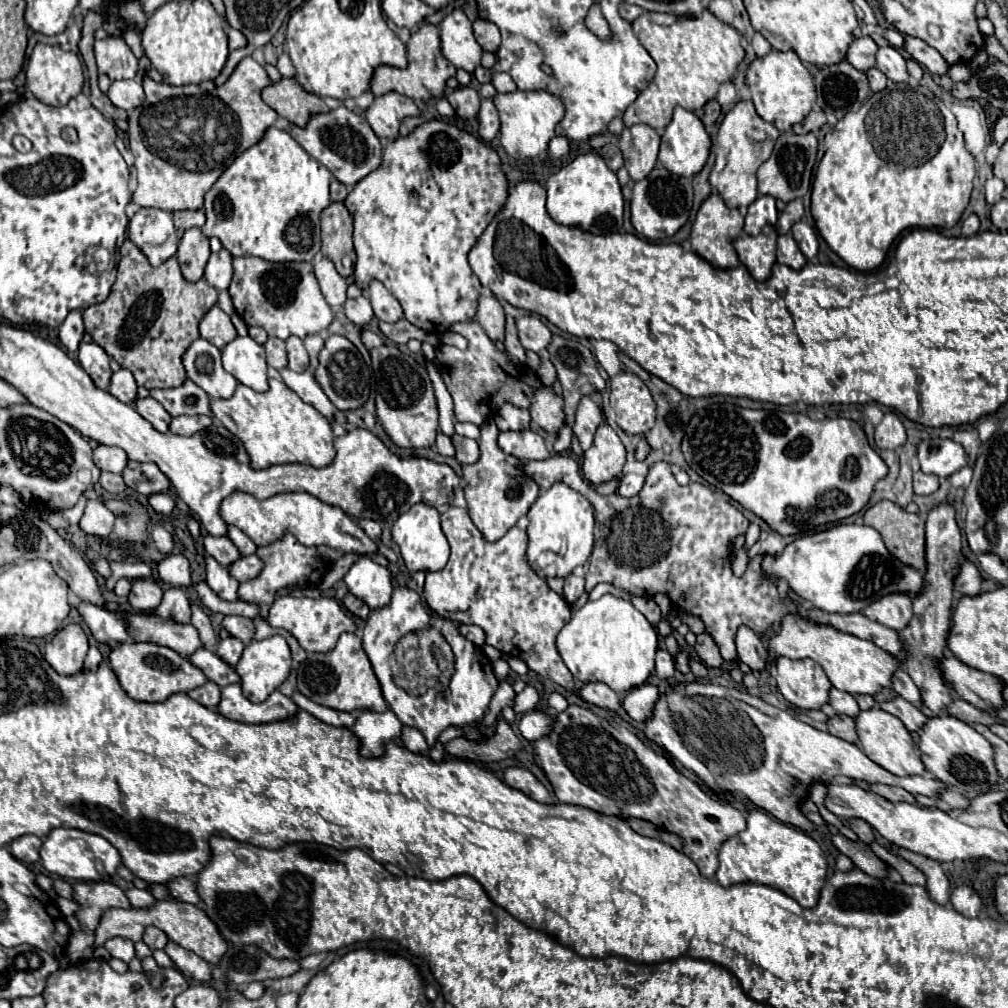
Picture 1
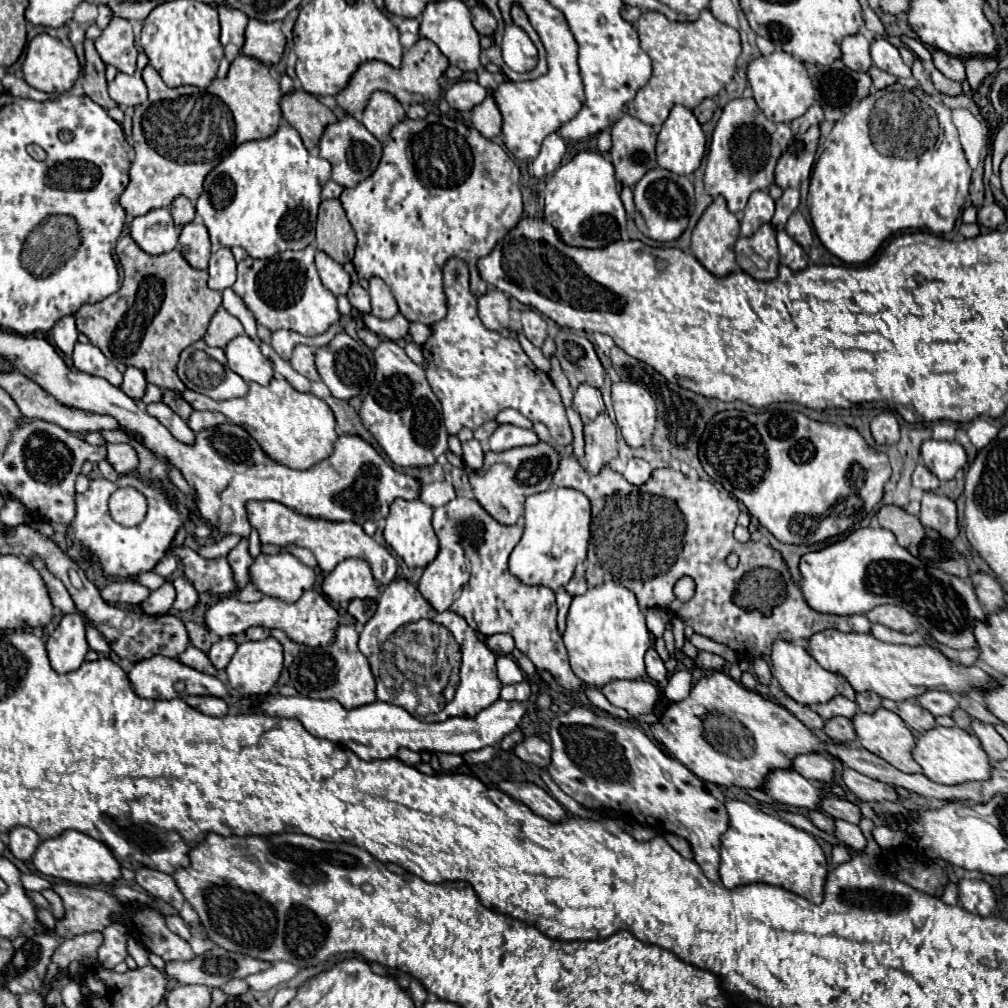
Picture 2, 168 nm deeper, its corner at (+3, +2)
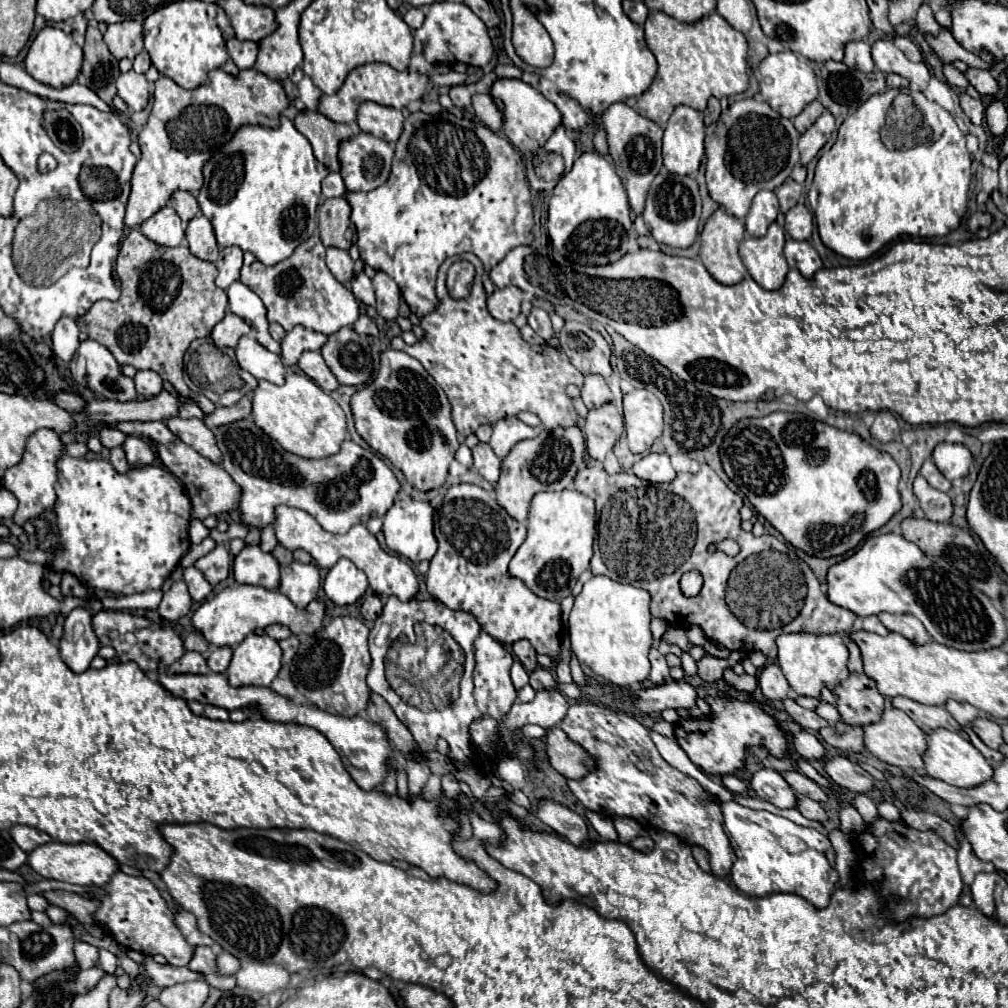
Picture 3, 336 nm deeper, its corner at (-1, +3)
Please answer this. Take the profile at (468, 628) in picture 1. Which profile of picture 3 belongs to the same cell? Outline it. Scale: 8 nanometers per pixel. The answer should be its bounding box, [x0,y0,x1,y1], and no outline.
[512,639,540,673]

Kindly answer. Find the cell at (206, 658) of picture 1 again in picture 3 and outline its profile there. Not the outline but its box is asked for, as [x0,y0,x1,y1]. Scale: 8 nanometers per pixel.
[168,651,210,673]

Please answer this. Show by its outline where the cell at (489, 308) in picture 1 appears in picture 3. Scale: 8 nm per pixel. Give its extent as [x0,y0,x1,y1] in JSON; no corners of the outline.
[488,287,522,321]

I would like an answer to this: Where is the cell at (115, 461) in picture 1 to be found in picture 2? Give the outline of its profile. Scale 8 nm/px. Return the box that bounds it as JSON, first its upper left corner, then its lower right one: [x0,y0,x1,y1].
[106,444,138,474]

